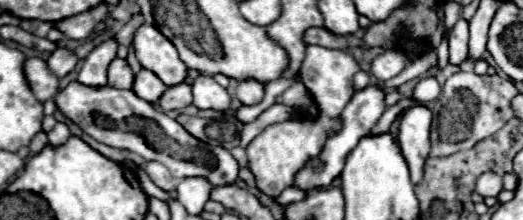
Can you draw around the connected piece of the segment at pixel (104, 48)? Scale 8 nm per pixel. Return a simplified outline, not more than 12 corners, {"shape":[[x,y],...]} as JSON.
{"shape":[[114,38],[98,44],[82,62],[78,82],[104,86],[116,58]]}

